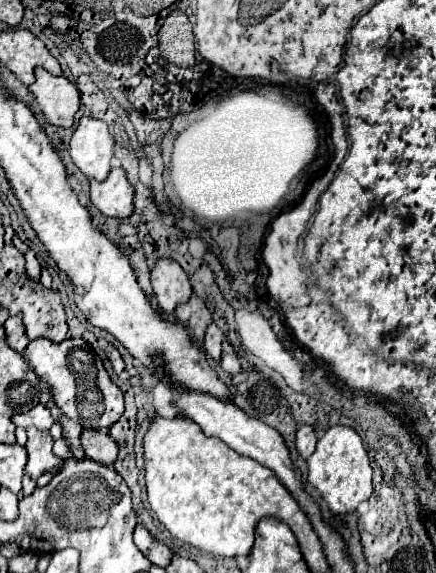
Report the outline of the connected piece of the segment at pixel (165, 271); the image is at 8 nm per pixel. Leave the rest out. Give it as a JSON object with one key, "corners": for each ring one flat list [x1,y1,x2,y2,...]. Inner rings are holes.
{"corners":[[160,259,152,269,152,289,160,311,172,315,176,305,186,303,192,295,190,279,184,269,172,259]]}

